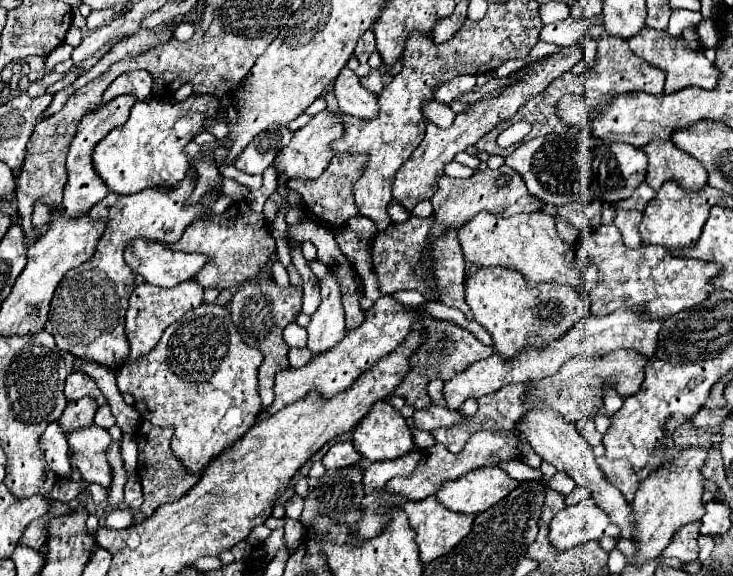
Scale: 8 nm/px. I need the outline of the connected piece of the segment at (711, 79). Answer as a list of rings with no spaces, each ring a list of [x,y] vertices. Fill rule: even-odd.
[[[643,28],[637,36],[629,38],[629,48],[633,50],[635,56],[643,58],[645,62],[649,62],[655,68],[661,68],[667,78],[665,78],[665,94],[677,92],[681,88],[687,86],[717,86],[717,68],[713,62],[709,62],[701,50],[701,46],[697,42],[685,42],[681,36],[673,38],[667,32],[661,30],[653,30],[653,28]]]

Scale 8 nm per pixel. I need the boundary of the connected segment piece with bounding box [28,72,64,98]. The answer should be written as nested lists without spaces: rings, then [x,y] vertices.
[[[50,73],[43,77],[43,79],[31,83],[31,85],[28,88],[28,94],[31,96],[31,98],[36,98],[41,95],[43,95],[46,91],[46,88],[53,84],[54,82],[60,80],[64,77],[64,74],[59,73]]]

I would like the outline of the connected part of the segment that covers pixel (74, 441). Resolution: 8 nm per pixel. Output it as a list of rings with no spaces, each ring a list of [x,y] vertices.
[[[91,424],[87,428],[77,428],[73,432],[67,432],[65,436],[69,448],[73,448],[73,454],[69,456],[71,466],[79,468],[83,480],[97,482],[109,488],[111,470],[105,460],[105,450],[109,446],[109,432],[105,428]]]

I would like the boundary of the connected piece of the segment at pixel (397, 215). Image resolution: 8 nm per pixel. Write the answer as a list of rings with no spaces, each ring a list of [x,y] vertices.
[[[397,202],[390,203],[388,206],[388,214],[394,223],[404,222],[410,216],[410,212],[407,212],[407,210],[405,210],[401,204],[397,204]]]

